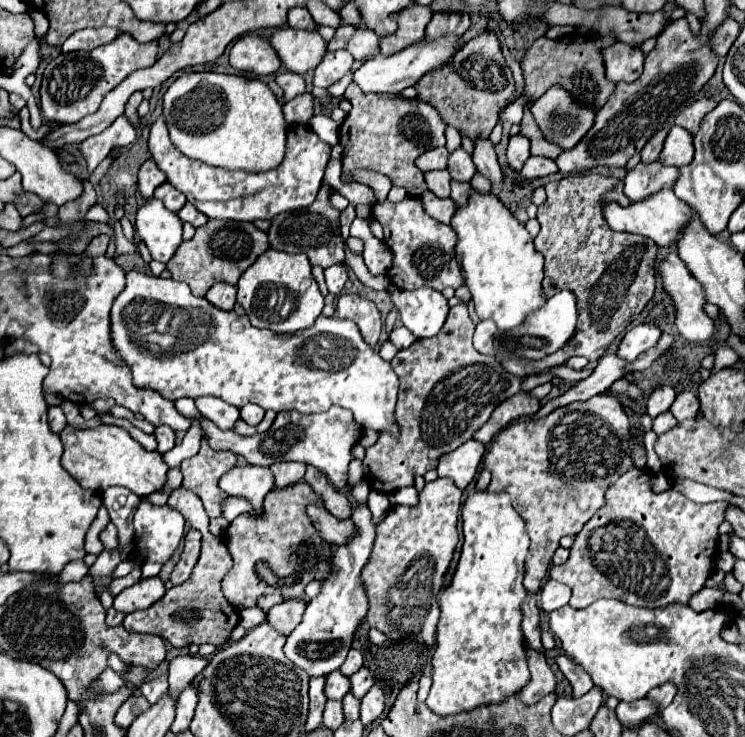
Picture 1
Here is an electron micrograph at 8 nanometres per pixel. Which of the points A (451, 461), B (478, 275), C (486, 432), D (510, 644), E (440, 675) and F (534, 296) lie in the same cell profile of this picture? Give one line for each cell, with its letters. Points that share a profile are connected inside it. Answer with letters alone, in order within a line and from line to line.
A
B F
C
D E

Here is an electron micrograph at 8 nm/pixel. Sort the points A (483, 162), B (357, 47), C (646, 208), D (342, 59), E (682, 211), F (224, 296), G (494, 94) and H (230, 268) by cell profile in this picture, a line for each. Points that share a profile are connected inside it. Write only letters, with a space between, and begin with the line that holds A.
A
B
C E
D
F
G
H

